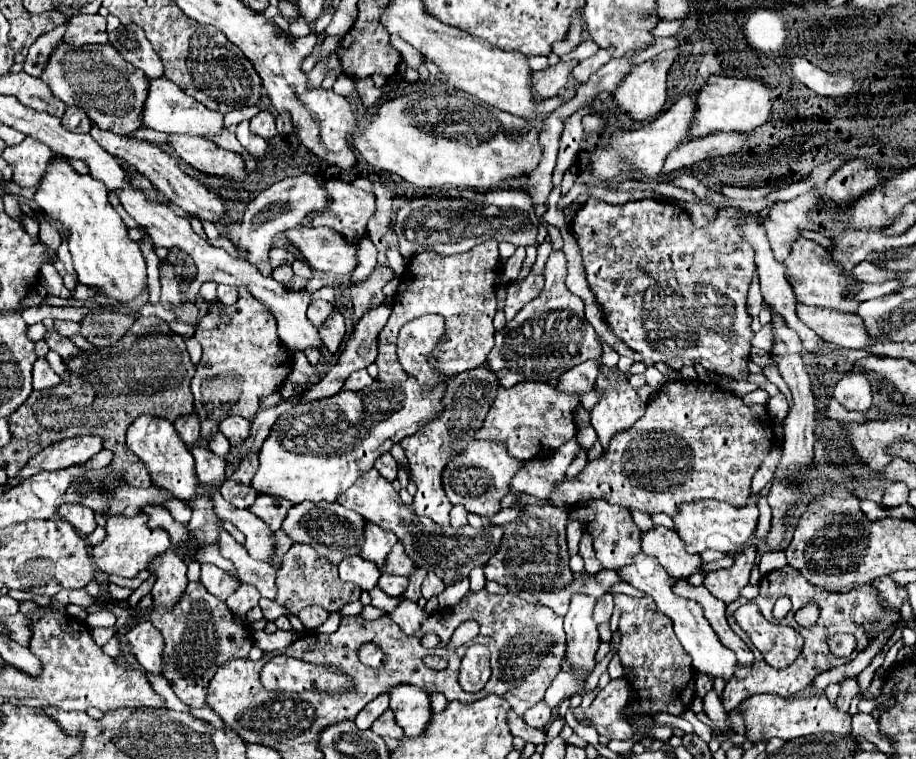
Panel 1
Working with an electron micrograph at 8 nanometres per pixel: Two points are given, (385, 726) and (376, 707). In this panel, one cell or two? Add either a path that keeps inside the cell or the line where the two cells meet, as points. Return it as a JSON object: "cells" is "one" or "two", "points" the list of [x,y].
{"cells":"two","points":[[369,730],[372,723],[389,708]]}

